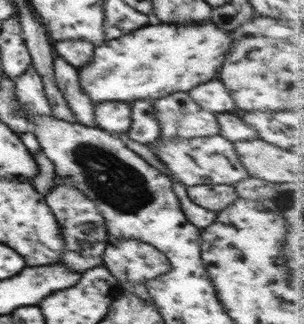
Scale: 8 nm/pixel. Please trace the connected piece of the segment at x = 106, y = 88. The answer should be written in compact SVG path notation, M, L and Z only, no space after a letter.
M205 23L205 25L149 25L149 27L143 27L143 29L137 29L133 33L127 33L125 37L119 37L117 41L107 41L105 45L95 48L95 59L89 62L85 67L78 70L79 72L79 85L85 95L89 95L90 99L95 103L101 103L103 101L137 101L137 99L161 99L169 93L175 93L175 91L189 91L193 89L195 85L203 83L203 81L211 81L215 75L217 75L217 69L221 67L223 59L227 57L231 49L231 37L227 31L221 31L217 29L213 23Z

